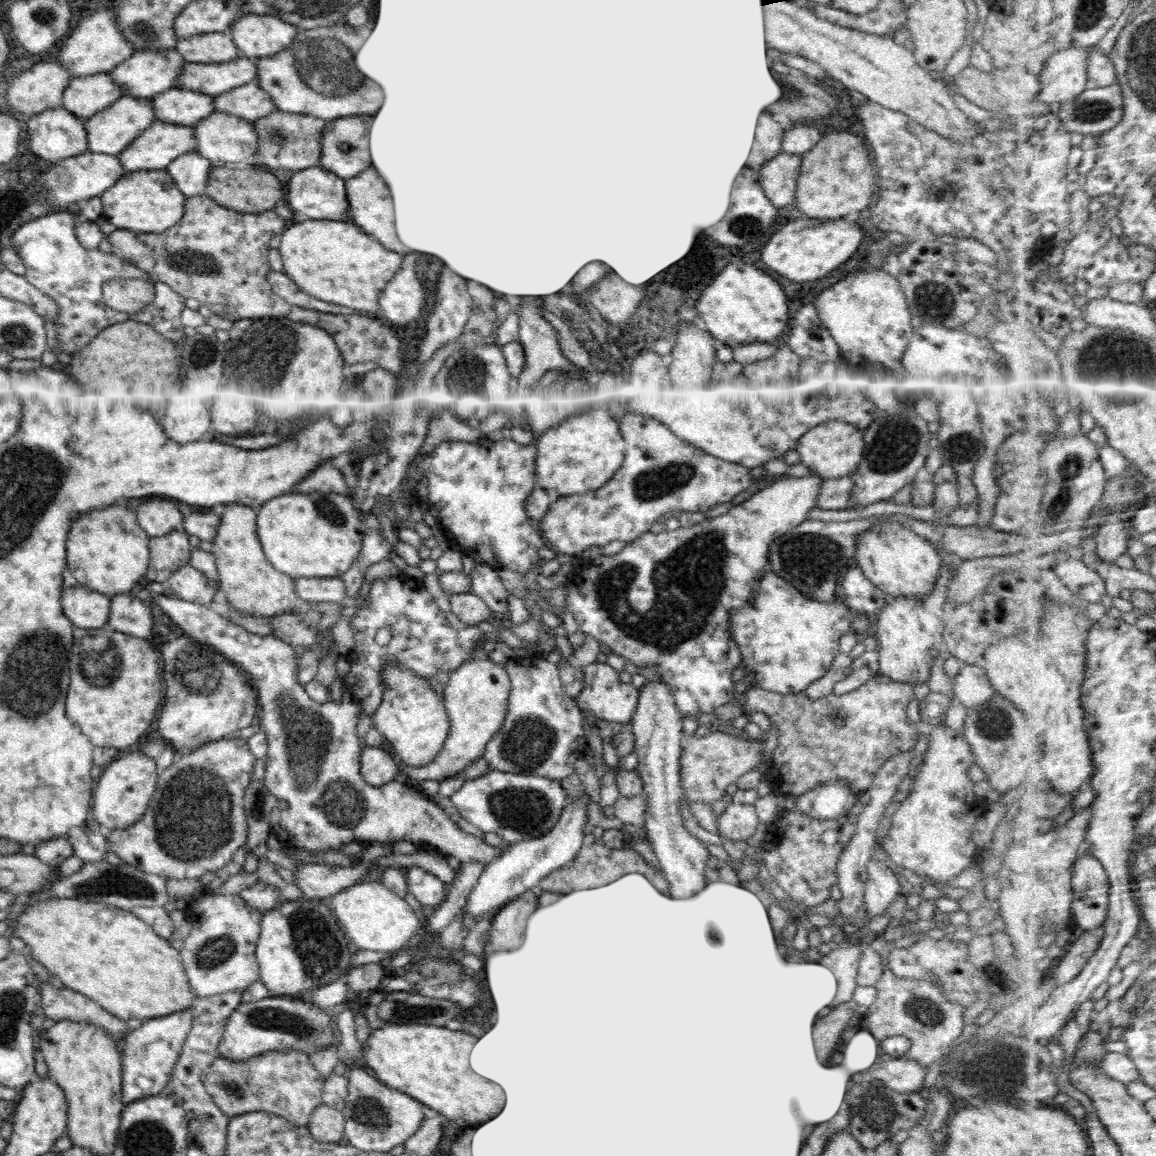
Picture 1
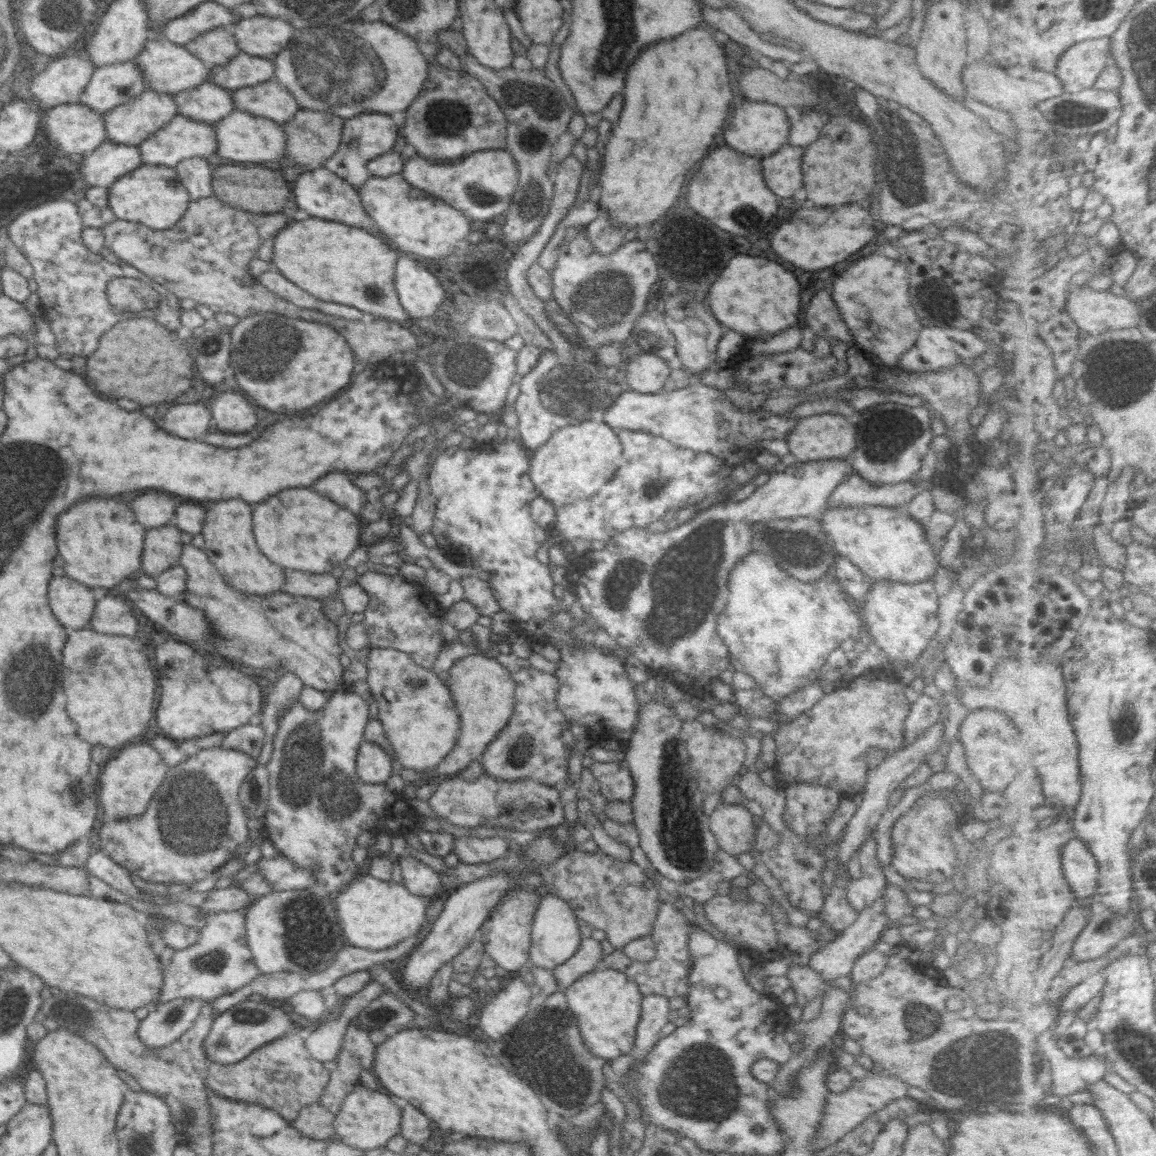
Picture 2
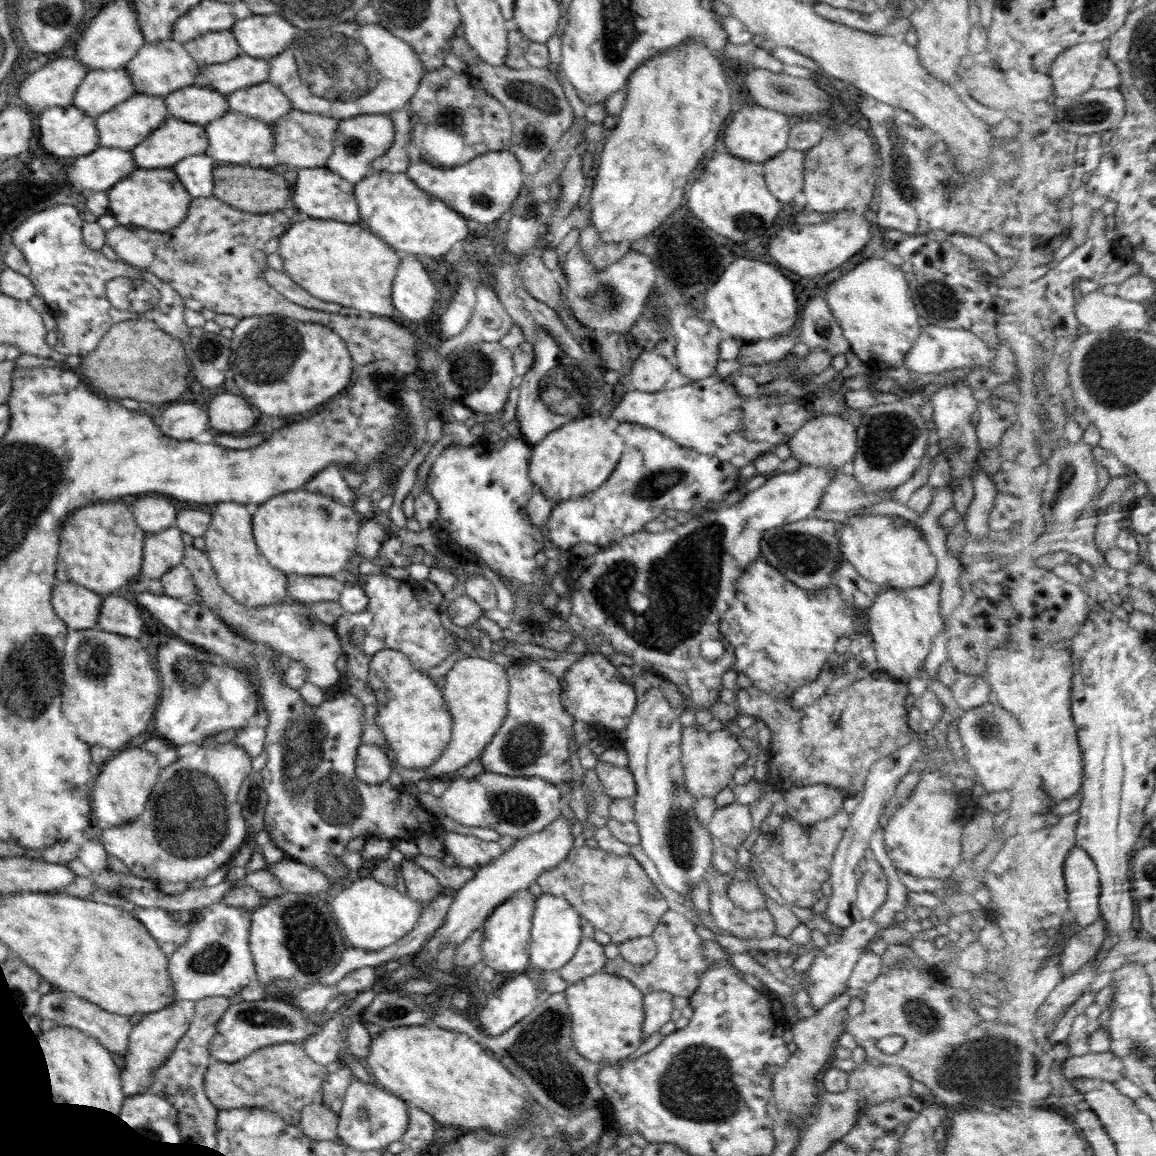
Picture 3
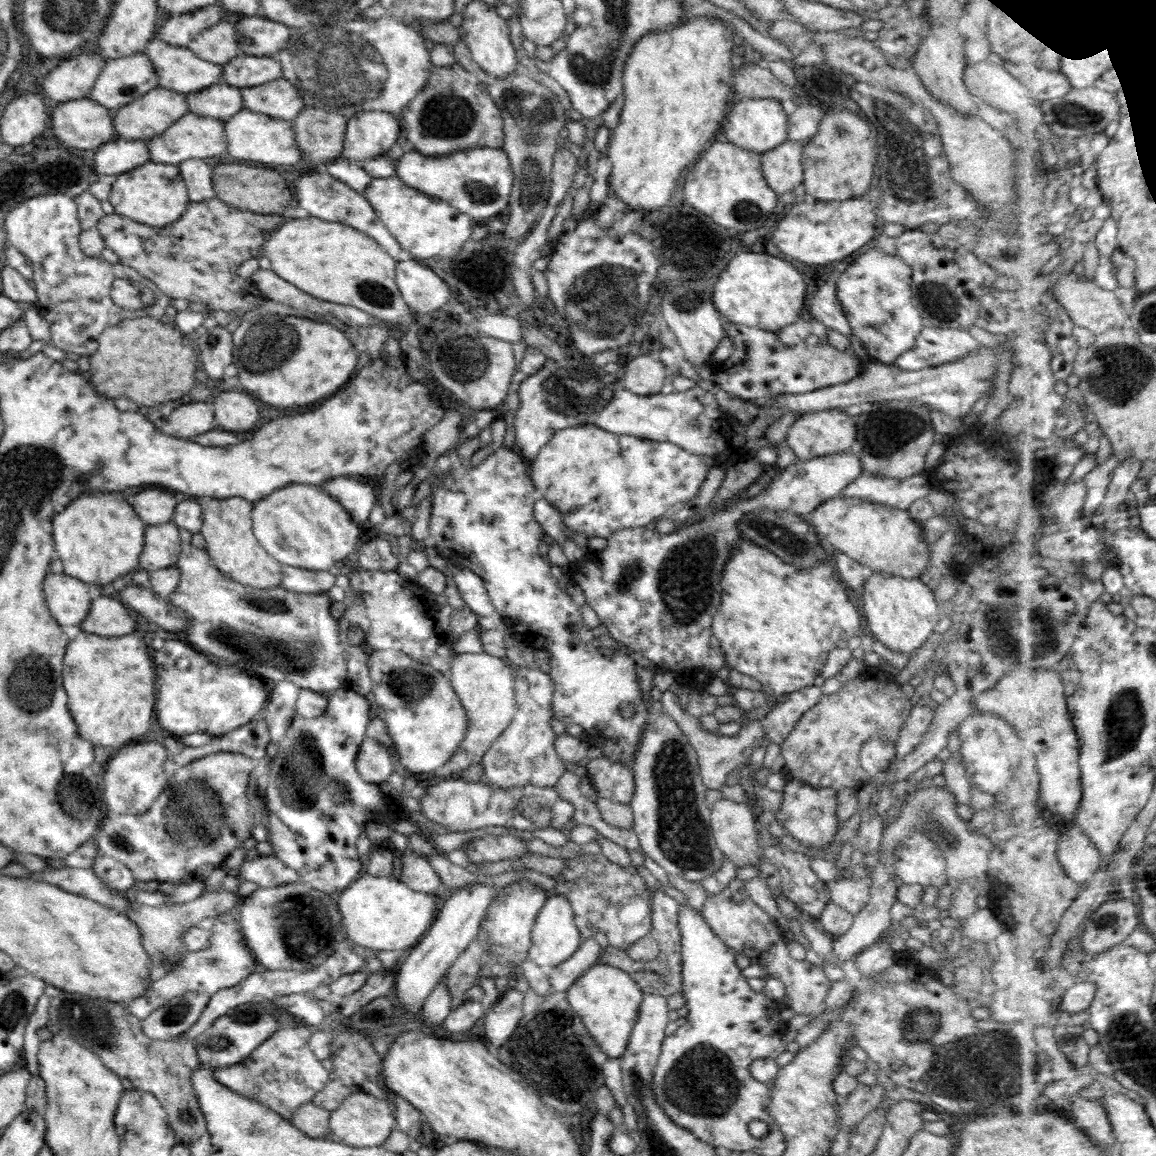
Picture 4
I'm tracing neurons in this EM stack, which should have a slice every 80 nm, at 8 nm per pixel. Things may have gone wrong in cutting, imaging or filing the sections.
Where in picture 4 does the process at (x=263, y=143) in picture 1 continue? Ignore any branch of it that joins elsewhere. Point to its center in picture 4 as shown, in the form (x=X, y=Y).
(x=320, y=134)

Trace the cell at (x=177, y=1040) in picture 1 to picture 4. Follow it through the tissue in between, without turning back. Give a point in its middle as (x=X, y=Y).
(x=177, y=1016)

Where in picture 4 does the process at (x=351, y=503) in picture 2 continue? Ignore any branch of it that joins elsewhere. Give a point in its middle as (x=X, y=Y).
(x=358, y=499)

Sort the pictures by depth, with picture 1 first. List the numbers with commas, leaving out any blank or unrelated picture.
1, 3, 2, 4

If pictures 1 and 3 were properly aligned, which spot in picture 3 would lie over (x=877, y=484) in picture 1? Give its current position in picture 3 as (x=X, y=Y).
(x=872, y=484)

